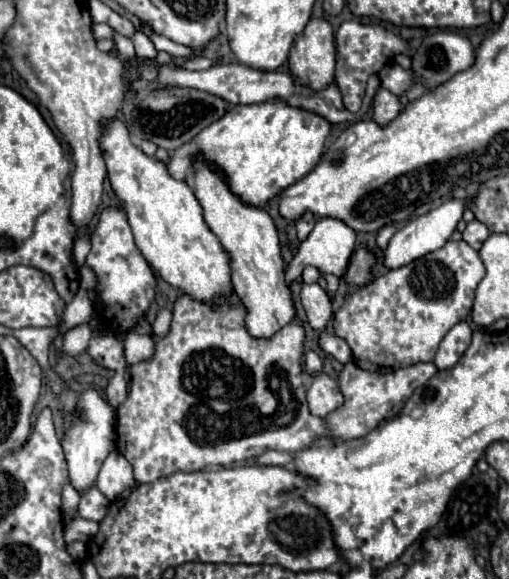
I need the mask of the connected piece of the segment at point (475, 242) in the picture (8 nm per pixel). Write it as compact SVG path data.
M472 220L470 224L466 224L466 230L462 232L464 242L468 242L474 250L480 250L482 244L484 244L484 240L486 240L488 236L490 236L488 228L486 228L482 222L478 222L478 220Z

